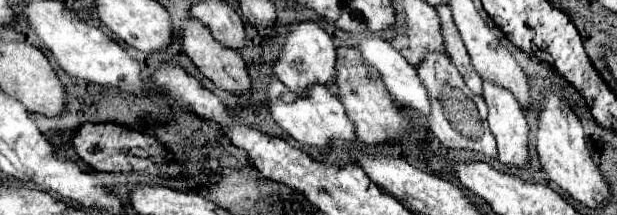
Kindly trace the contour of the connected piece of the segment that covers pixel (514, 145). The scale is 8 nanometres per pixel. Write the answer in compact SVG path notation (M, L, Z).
M483 81L483 99L489 107L487 121L491 133L497 139L499 161L513 167L523 167L529 161L527 153L529 127L517 99L511 95L511 91L491 81Z

